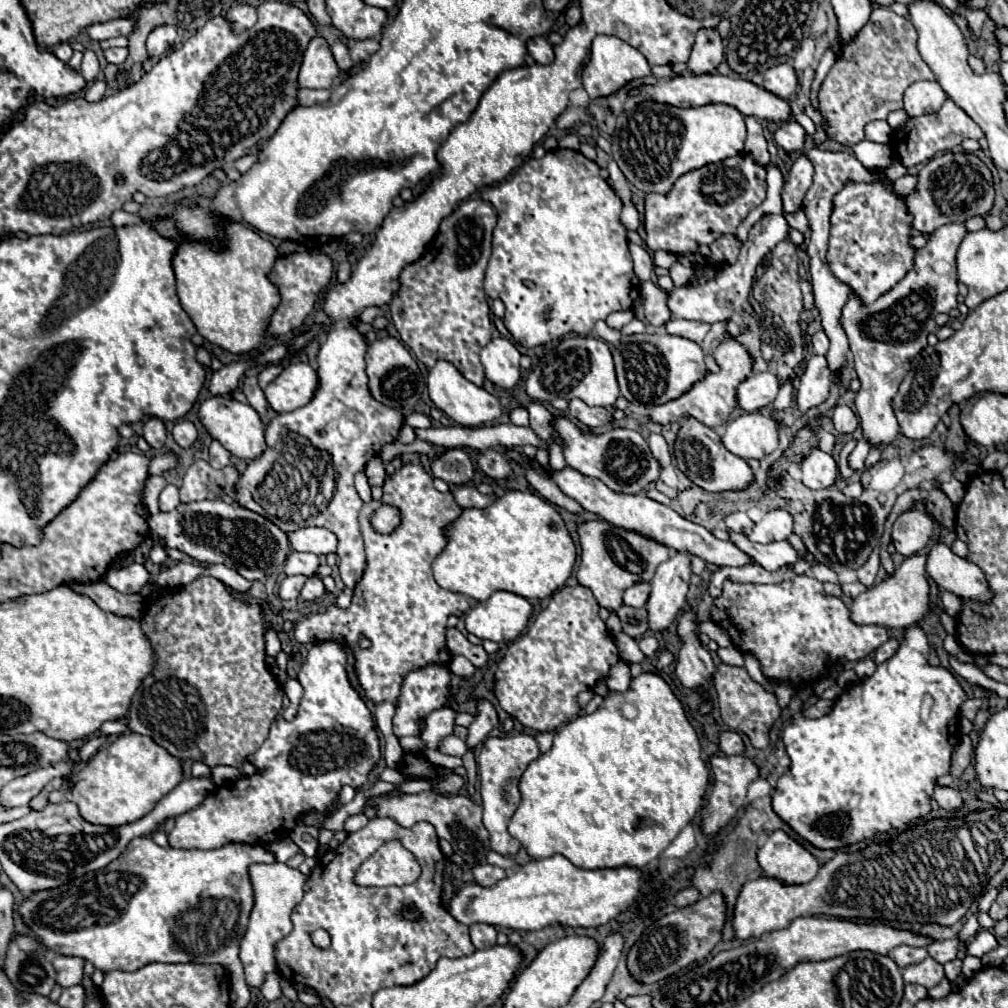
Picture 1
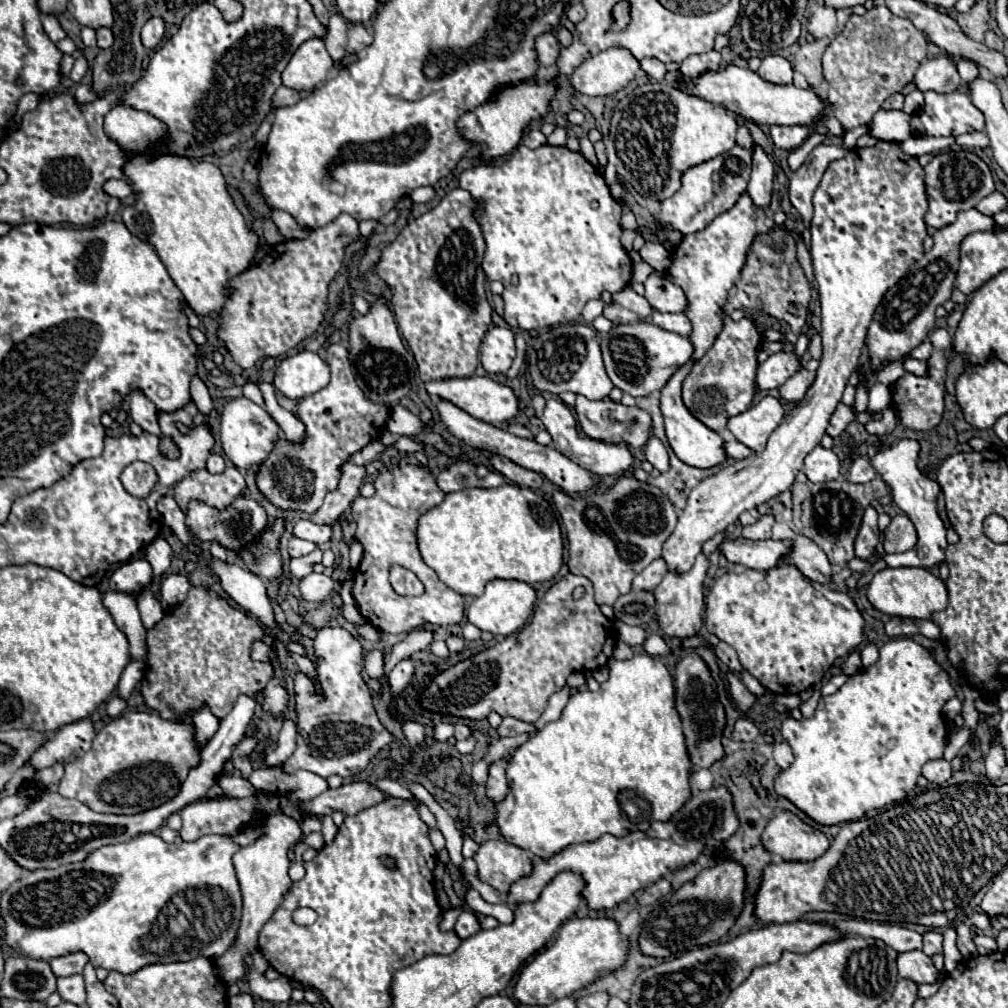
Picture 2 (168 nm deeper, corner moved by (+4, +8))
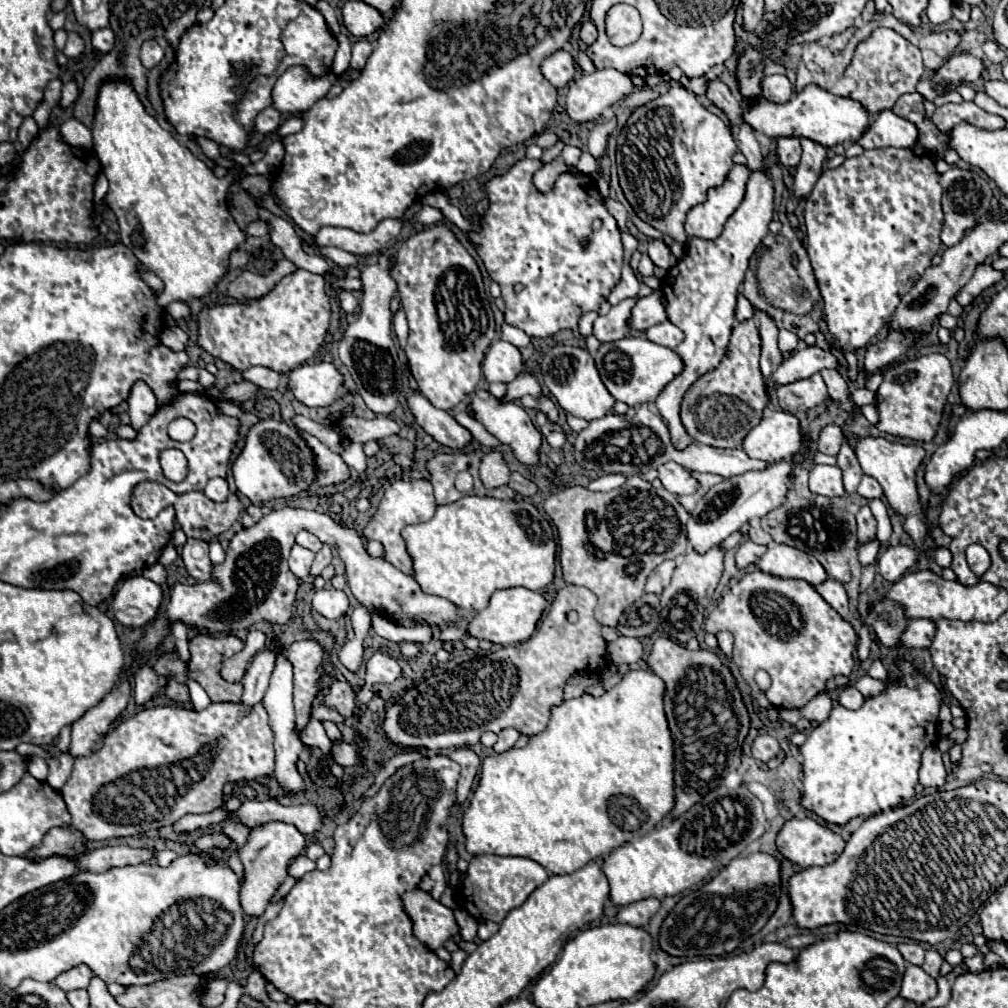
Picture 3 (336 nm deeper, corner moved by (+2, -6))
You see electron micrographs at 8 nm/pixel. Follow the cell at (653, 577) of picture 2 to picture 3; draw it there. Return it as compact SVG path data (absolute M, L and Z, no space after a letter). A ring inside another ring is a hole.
M665 561L661 563L647 579L647 585L645 585L645 593L655 593L655 595L661 595L661 591L669 585L671 581L671 575L673 575L673 569L675 569L675 563L673 561Z

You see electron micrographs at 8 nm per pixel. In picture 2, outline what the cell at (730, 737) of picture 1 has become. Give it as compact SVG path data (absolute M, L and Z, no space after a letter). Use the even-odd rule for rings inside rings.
M739 719L733 729L733 739L735 741L755 741L759 737L759 729L753 721L749 719Z

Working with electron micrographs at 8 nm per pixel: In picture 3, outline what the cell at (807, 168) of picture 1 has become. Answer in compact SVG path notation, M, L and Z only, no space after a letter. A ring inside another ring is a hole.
M877 27L867 39L859 41L853 51L853 59L843 73L843 77L851 77L857 81L857 89L849 95L849 99L859 101L871 117L883 109L891 109L901 95L913 93L921 75L923 61L919 47L887 27Z

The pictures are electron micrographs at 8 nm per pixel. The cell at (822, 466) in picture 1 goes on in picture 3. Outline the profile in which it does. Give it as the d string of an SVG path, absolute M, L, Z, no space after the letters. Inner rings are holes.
M813 465L809 471L809 489L817 495L825 497L841 497L845 495L843 481L841 481L841 469L835 465Z

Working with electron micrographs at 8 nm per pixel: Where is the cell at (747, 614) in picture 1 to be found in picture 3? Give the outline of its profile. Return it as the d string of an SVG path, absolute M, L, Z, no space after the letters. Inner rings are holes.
M761 571L747 573L737 585L733 585L733 587L729 589L727 595L723 595L723 599L717 603L717 607L709 613L709 617L707 617L707 621L705 621L705 631L707 631L707 633L713 633L713 635L717 635L719 631L729 631L729 633L733 633L733 637L735 637L735 643L733 643L733 661L735 661L737 667L741 669L743 679L749 683L749 687L753 689L753 693L759 693L759 687L757 687L757 683L755 683L753 677L755 677L755 671L757 671L757 669L765 669L765 671L771 675L771 687L769 687L769 691L767 691L765 695L767 695L767 699L771 701L771 705L775 705L777 709L801 709L809 699L813 699L815 695L819 695L819 693L825 691L825 683L827 683L831 677L851 675L853 665L855 665L853 655L855 655L855 649L857 649L857 635L855 635L851 623L845 621L845 619L815 591L813 585L809 585L809 583L805 583L805 581L797 581L797 579L773 579L771 575L765 575L765 573L761 573Z

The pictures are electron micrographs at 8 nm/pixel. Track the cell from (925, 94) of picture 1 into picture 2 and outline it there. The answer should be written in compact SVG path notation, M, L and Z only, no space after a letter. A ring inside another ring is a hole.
M939 53L919 65L915 79L921 91L937 91L937 93L951 93L961 83L957 65L949 53Z

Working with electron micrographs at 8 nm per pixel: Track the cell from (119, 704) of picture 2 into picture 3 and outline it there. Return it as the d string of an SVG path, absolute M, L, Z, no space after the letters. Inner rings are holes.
M141 667L137 673L135 673L135 691L133 691L133 701L135 705L145 705L153 693L157 691L159 683L157 683L157 675L151 667Z

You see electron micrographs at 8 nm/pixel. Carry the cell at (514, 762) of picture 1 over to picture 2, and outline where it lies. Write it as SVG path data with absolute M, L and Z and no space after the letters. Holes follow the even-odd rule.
M501 759L489 767L489 779L487 779L487 795L497 803L507 793L507 781L505 781L505 769L507 759Z

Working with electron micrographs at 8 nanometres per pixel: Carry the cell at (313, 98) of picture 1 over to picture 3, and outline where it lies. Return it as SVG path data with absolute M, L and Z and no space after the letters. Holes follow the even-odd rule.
M275 107L263 109L255 119L255 129L259 133L273 133L281 123L281 113Z

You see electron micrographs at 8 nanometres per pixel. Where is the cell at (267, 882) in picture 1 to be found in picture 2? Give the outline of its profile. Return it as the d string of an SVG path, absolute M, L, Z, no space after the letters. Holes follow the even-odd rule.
M283 813L267 817L263 821L261 829L263 829L263 833L251 845L241 847L233 855L233 865L235 865L237 879L239 879L241 893L243 893L243 919L241 919L241 927L239 927L235 945L227 953L223 953L223 957L219 957L215 961L215 973L225 983L233 983L245 975L245 955L257 951L257 935L259 935L261 927L271 919L271 915L283 901L283 895L291 887L291 879L287 875L287 869L291 865L287 851L289 851L289 847L299 843L299 839L303 835L301 825L293 817L283 815Z

